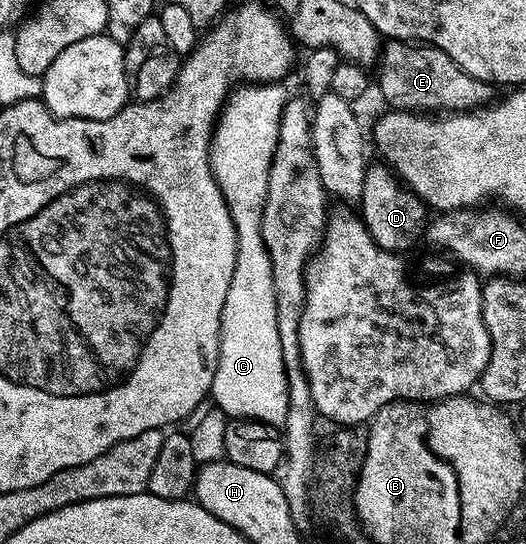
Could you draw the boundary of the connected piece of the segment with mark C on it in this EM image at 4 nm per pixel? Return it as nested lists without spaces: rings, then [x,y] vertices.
[[[249,82],[244,86],[234,87],[229,93],[228,103],[221,109],[221,114],[217,118],[213,139],[209,141],[209,165],[215,182],[223,194],[227,210],[231,214],[231,222],[235,226],[237,253],[235,274],[231,274],[231,286],[227,290],[227,302],[223,302],[221,315],[221,345],[211,393],[212,403],[216,406],[213,406],[196,429],[187,435],[190,452],[188,455],[192,463],[197,466],[210,464],[224,457],[223,434],[227,417],[258,420],[274,426],[284,425],[287,418],[289,395],[287,374],[283,366],[283,346],[279,346],[279,322],[275,318],[275,282],[271,278],[271,258],[267,254],[267,246],[263,244],[263,208],[267,202],[269,167],[279,138],[281,111],[283,106],[287,106],[291,95],[290,89],[285,89],[285,86],[281,82],[272,84]]]

